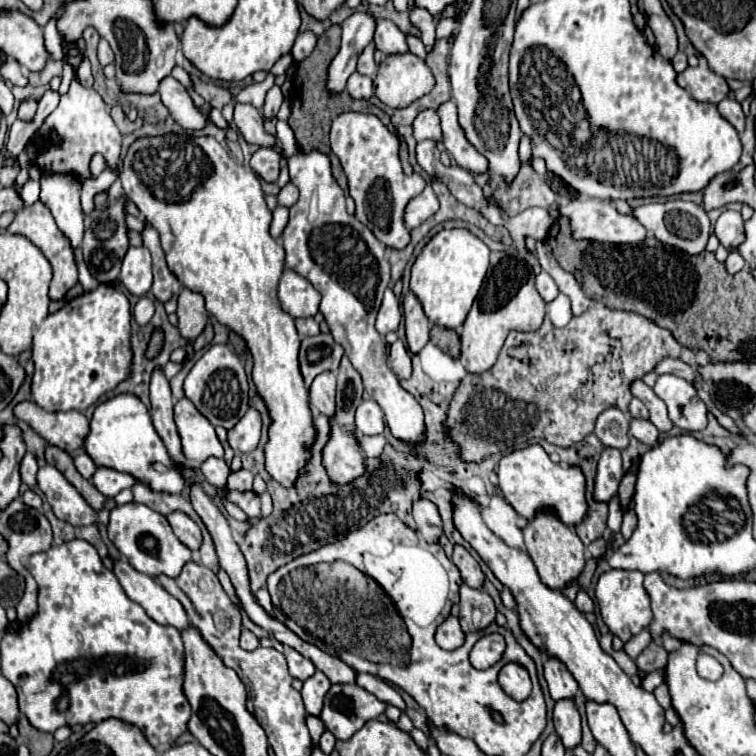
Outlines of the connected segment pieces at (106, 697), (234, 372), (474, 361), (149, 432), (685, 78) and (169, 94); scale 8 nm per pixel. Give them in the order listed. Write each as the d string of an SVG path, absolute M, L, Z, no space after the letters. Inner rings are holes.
M73 539L67 541L63 545L53 545L49 551L43 553L35 553L29 563L27 563L29 573L35 577L37 585L39 585L39 611L35 613L33 619L29 619L19 631L15 633L5 633L3 641L1 641L1 673L15 685L17 695L19 695L19 709L27 715L29 723L45 733L53 733L55 729L63 727L63 725L85 725L85 723L99 723L107 717L115 717L121 721L127 721L131 725L137 725L141 729L141 733L145 735L145 739L157 747L159 743L175 743L175 739L187 731L187 721L191 717L191 707L183 695L183 641L181 641L181 633L175 627L165 627L155 623L141 605L137 605L135 601L131 601L127 597L127 593L123 591L121 583L117 581L115 573L109 571L103 563L101 557L97 553L97 549L83 541L83 539Z
M221 343L209 347L191 367L187 379L185 379L185 397L197 407L199 413L203 413L213 425L221 425L225 429L231 429L247 411L247 375L243 369L243 363L231 349L231 345Z
M505 251L491 253L491 267L481 295L471 307L461 331L461 365L469 373L483 373L493 367L503 341L511 329L537 331L545 317L545 301L535 289L535 273L521 257L511 257Z
M121 393L121 395L115 395L113 399L99 403L93 411L93 417L89 423L89 433L83 441L83 449L97 467L109 467L115 471L129 473L135 479L149 483L155 491L181 493L185 487L180 470L171 463L163 441L159 439L159 435L153 429L151 415L137 395ZM155 461L163 463L167 467L167 471L157 473L151 467L151 463L155 463Z
M701 61L697 67L687 67L683 73L679 73L677 83L687 89L695 101L703 103L719 103L731 91L725 77L713 73L705 61Z
M165 77L159 85L159 95L163 105L169 109L171 117L187 131L201 131L207 127L205 113L193 103L189 91L173 77Z

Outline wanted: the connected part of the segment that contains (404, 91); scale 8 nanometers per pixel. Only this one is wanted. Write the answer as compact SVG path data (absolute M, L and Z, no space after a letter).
M411 51L391 53L379 63L377 77L373 81L375 95L387 107L407 107L415 99L429 93L435 85L431 69L425 61Z

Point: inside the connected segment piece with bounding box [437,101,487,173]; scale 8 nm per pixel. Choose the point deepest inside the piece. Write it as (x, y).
(457, 146)

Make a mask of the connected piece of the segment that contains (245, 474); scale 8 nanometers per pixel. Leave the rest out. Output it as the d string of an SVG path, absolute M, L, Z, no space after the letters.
M247 469L231 473L227 481L227 487L235 491L251 491L251 485L253 485L253 473L249 473Z

